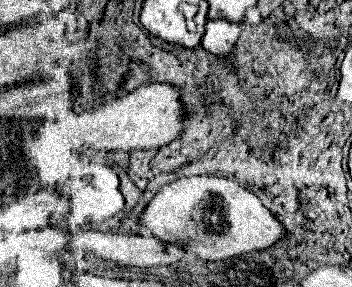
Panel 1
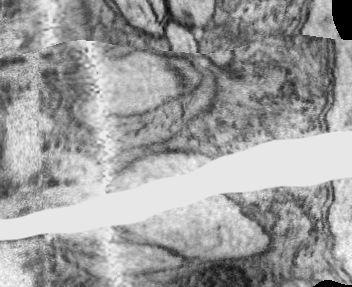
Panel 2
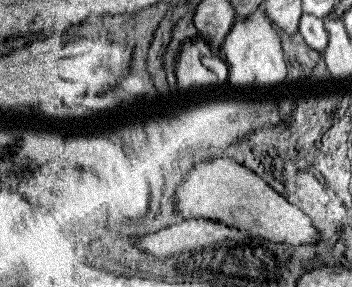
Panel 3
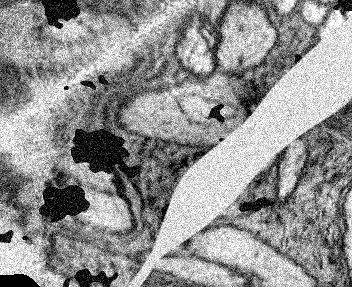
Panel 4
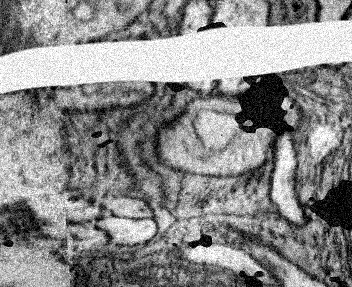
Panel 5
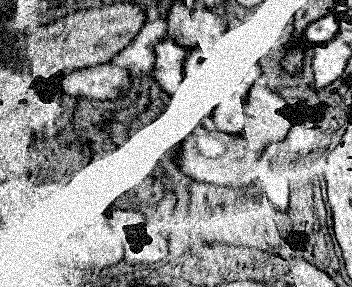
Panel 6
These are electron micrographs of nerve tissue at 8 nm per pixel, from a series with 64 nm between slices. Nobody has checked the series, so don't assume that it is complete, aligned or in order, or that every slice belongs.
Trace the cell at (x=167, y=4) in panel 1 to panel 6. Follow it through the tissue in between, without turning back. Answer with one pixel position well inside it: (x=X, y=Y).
(x=170, y=57)

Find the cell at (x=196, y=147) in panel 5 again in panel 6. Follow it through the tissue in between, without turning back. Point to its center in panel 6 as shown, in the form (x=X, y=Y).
(x=264, y=122)

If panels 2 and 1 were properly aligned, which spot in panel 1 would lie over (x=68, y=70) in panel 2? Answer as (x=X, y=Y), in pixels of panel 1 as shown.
(x=92, y=90)

